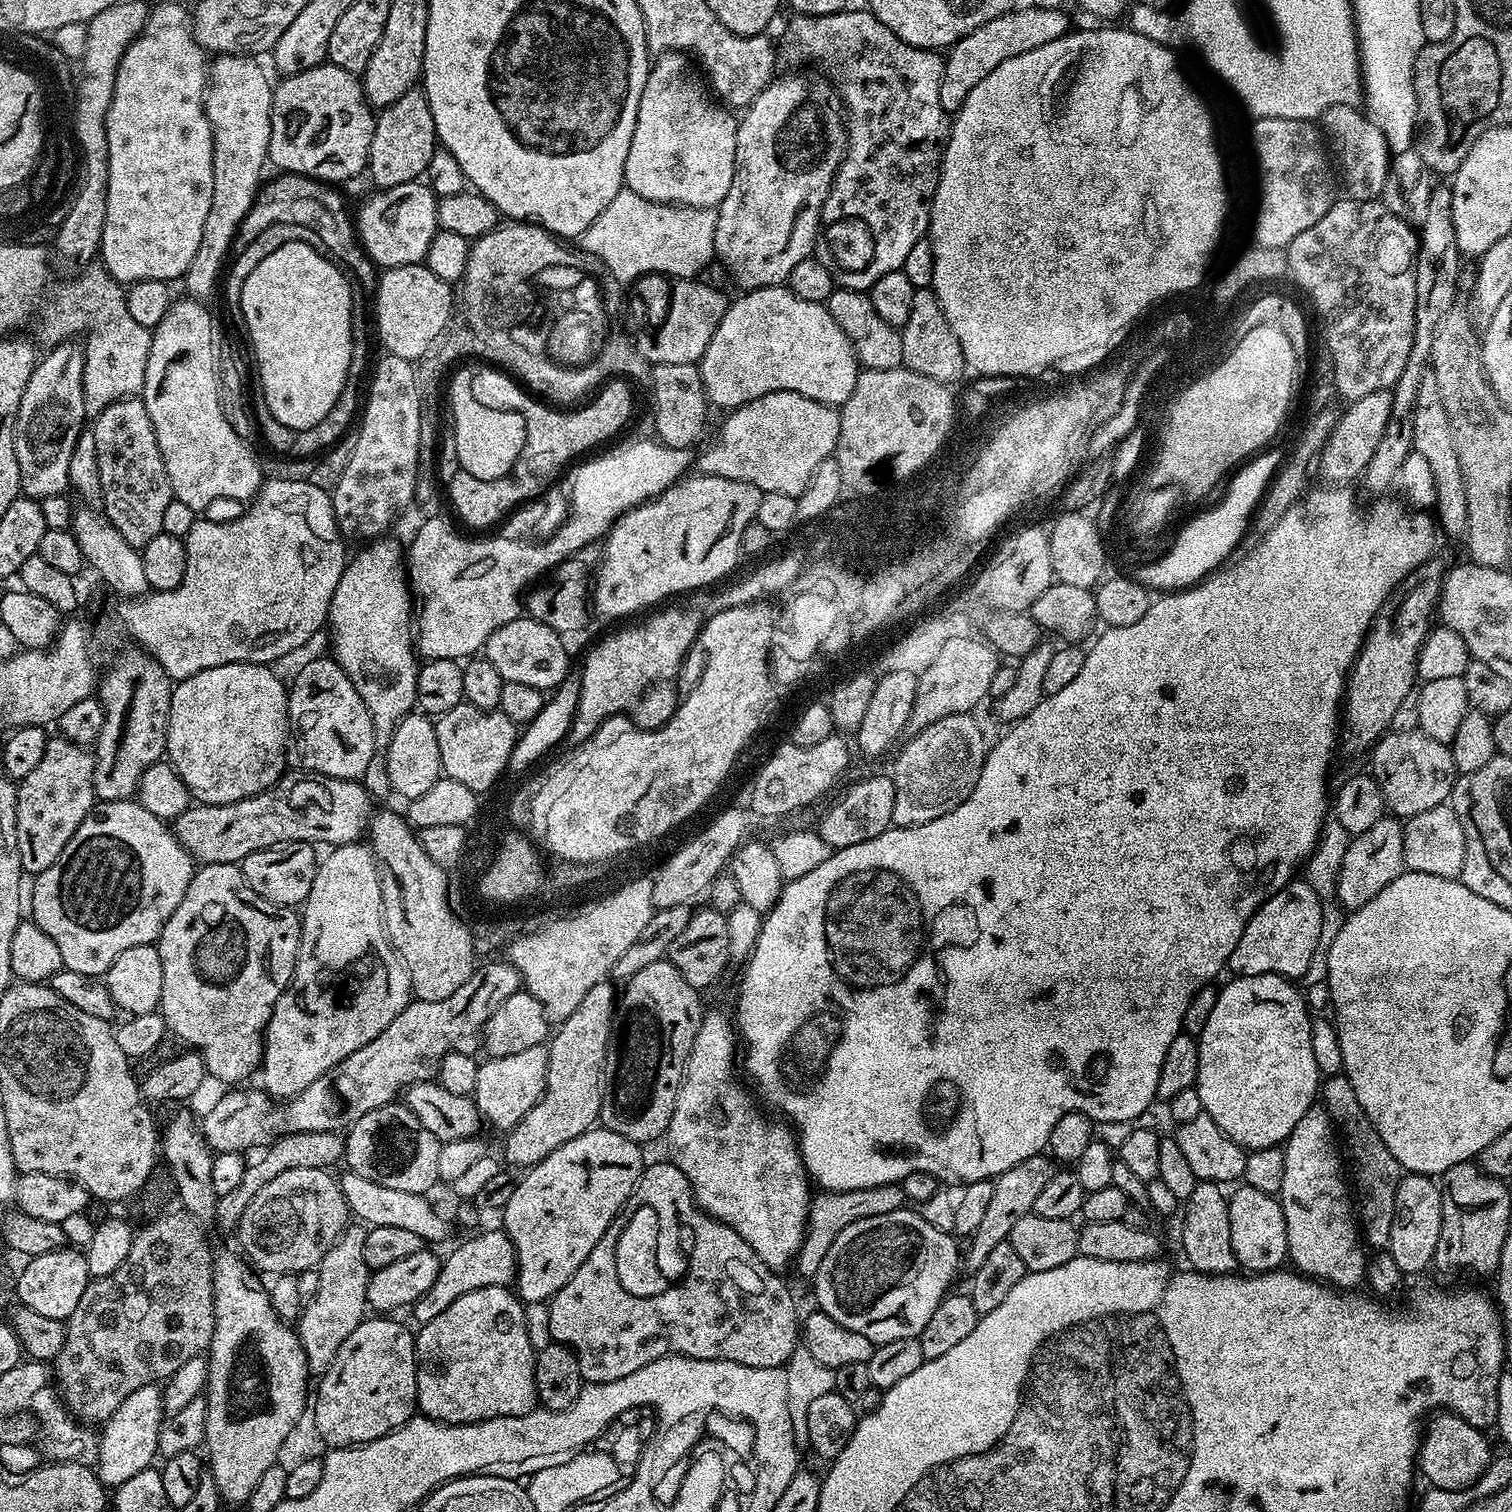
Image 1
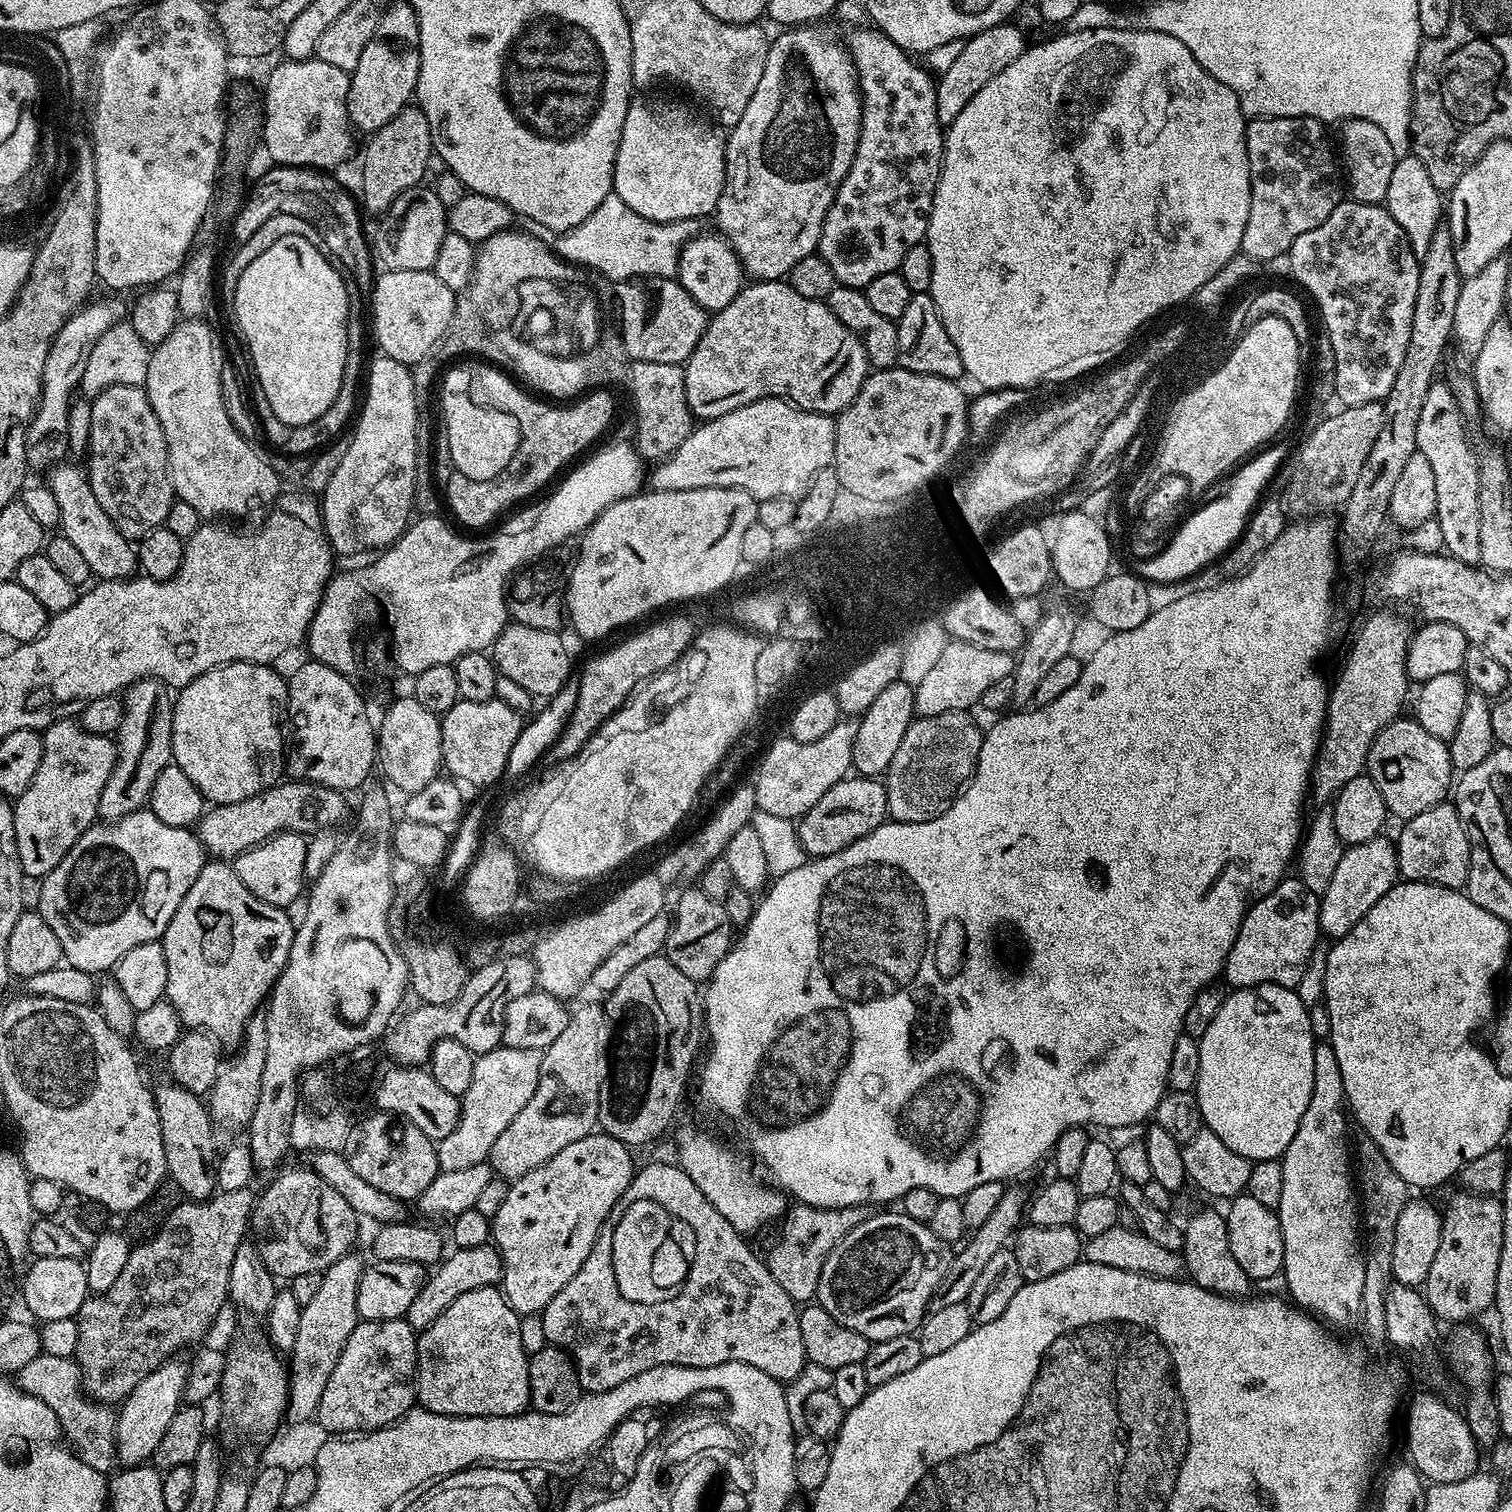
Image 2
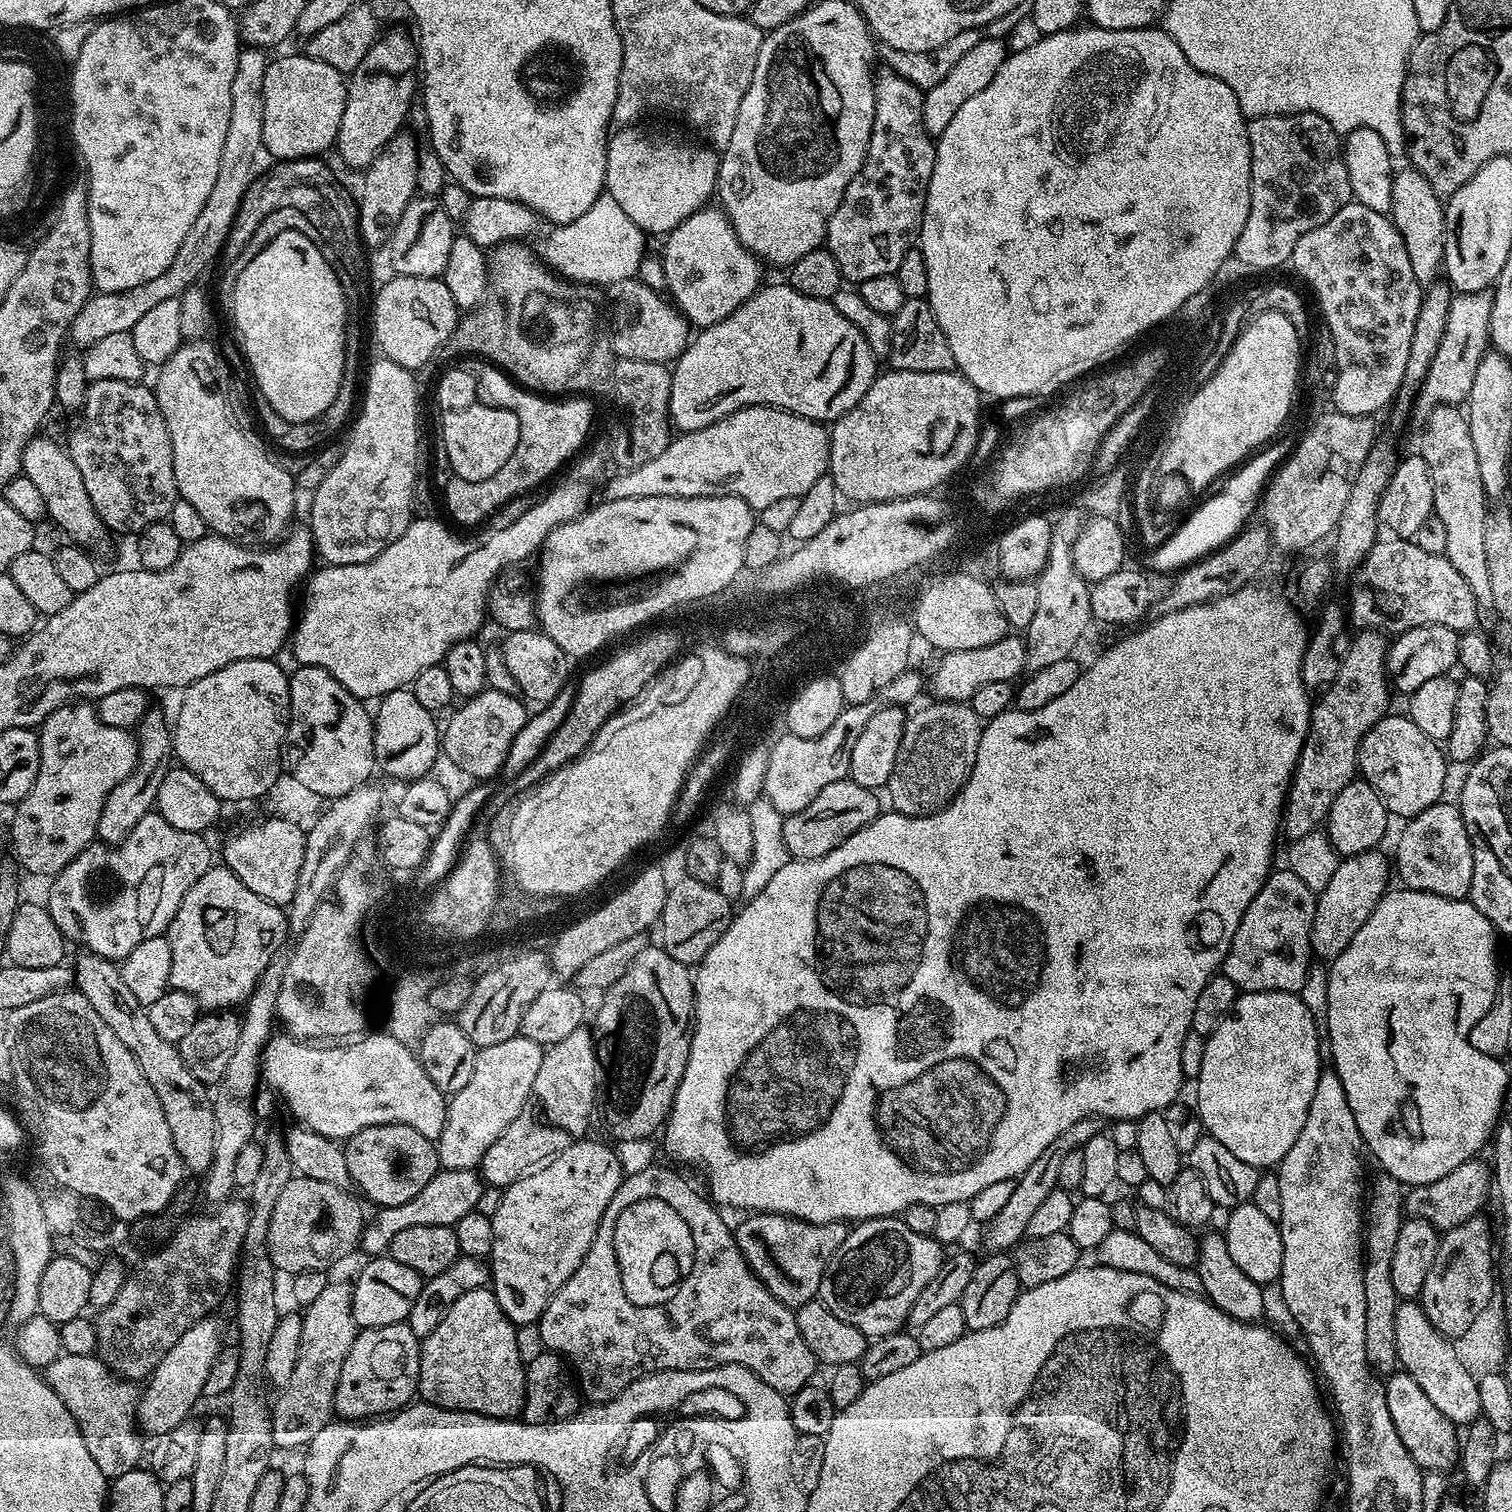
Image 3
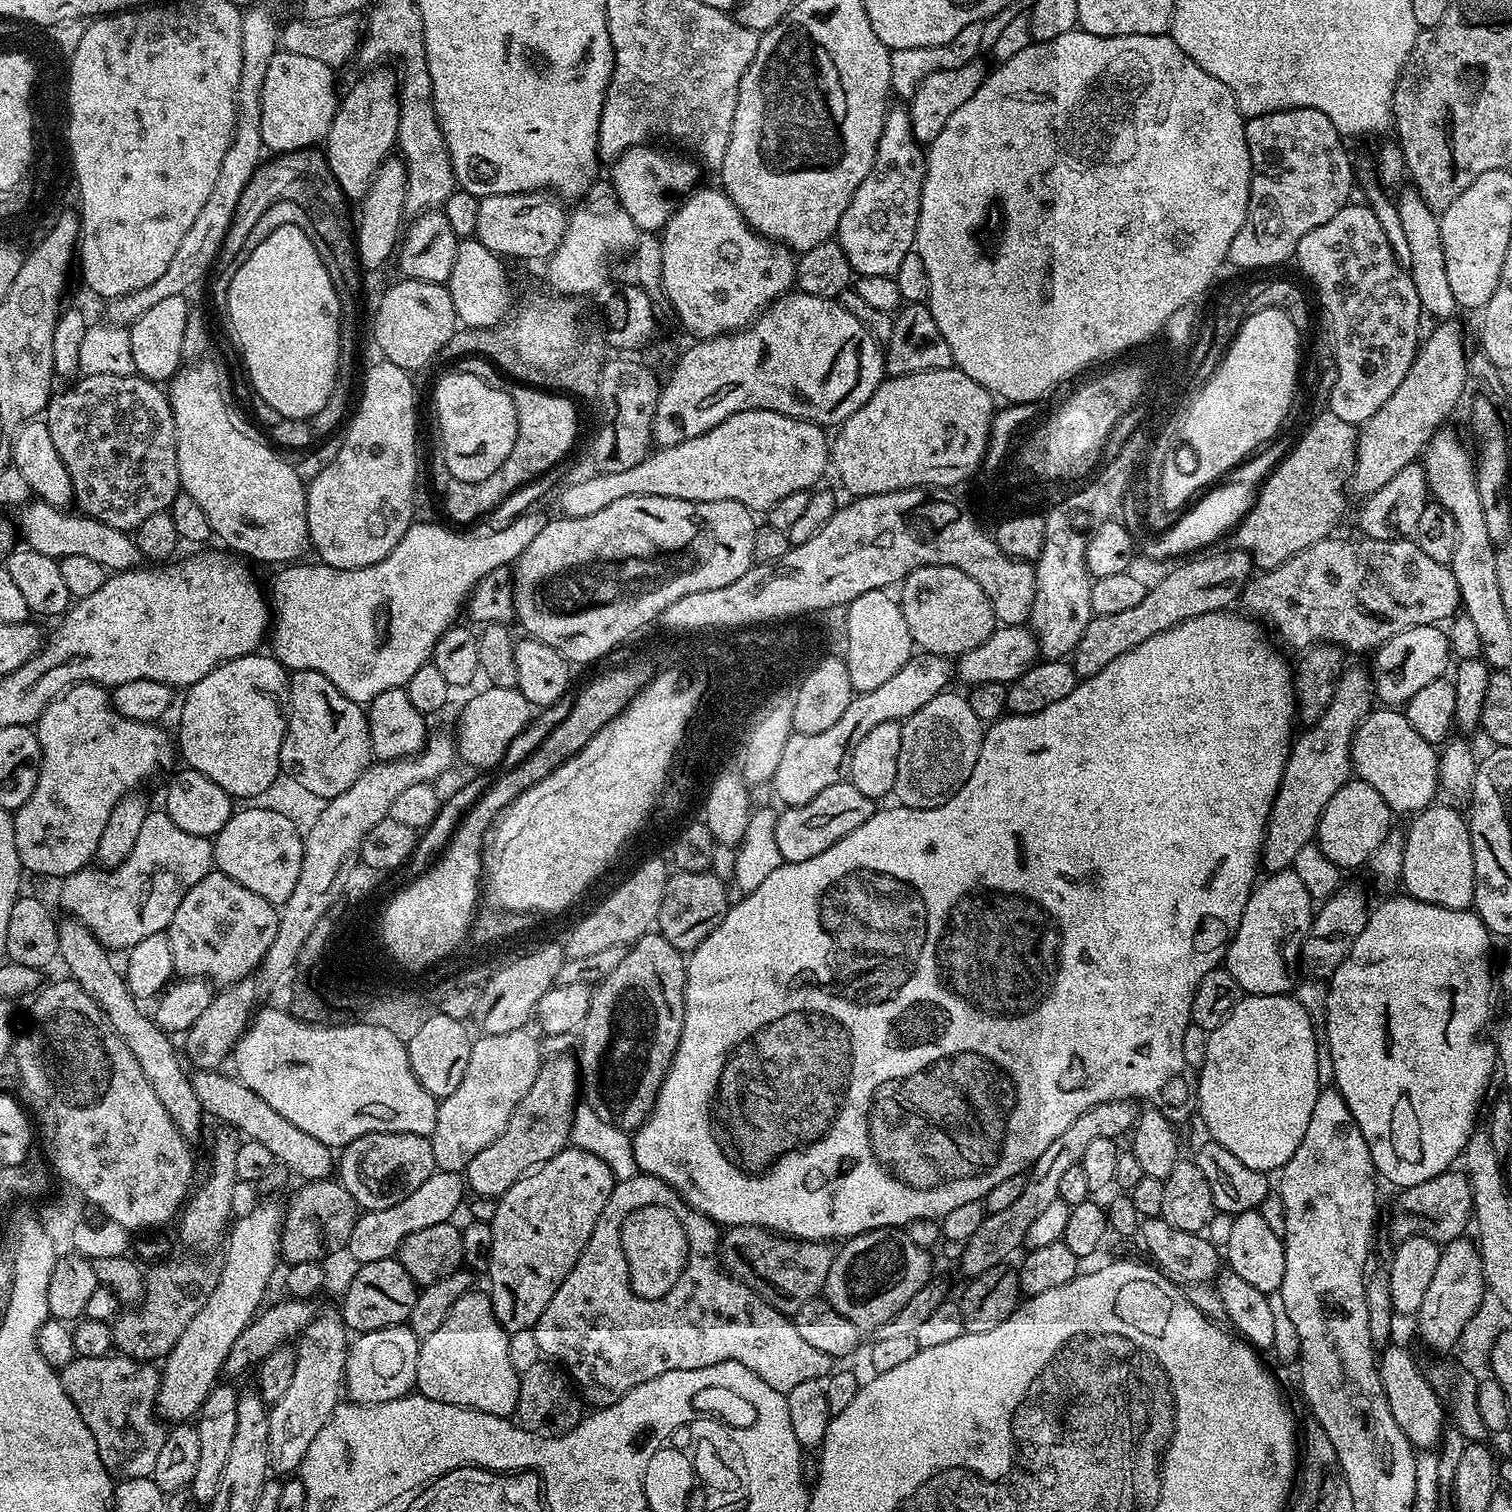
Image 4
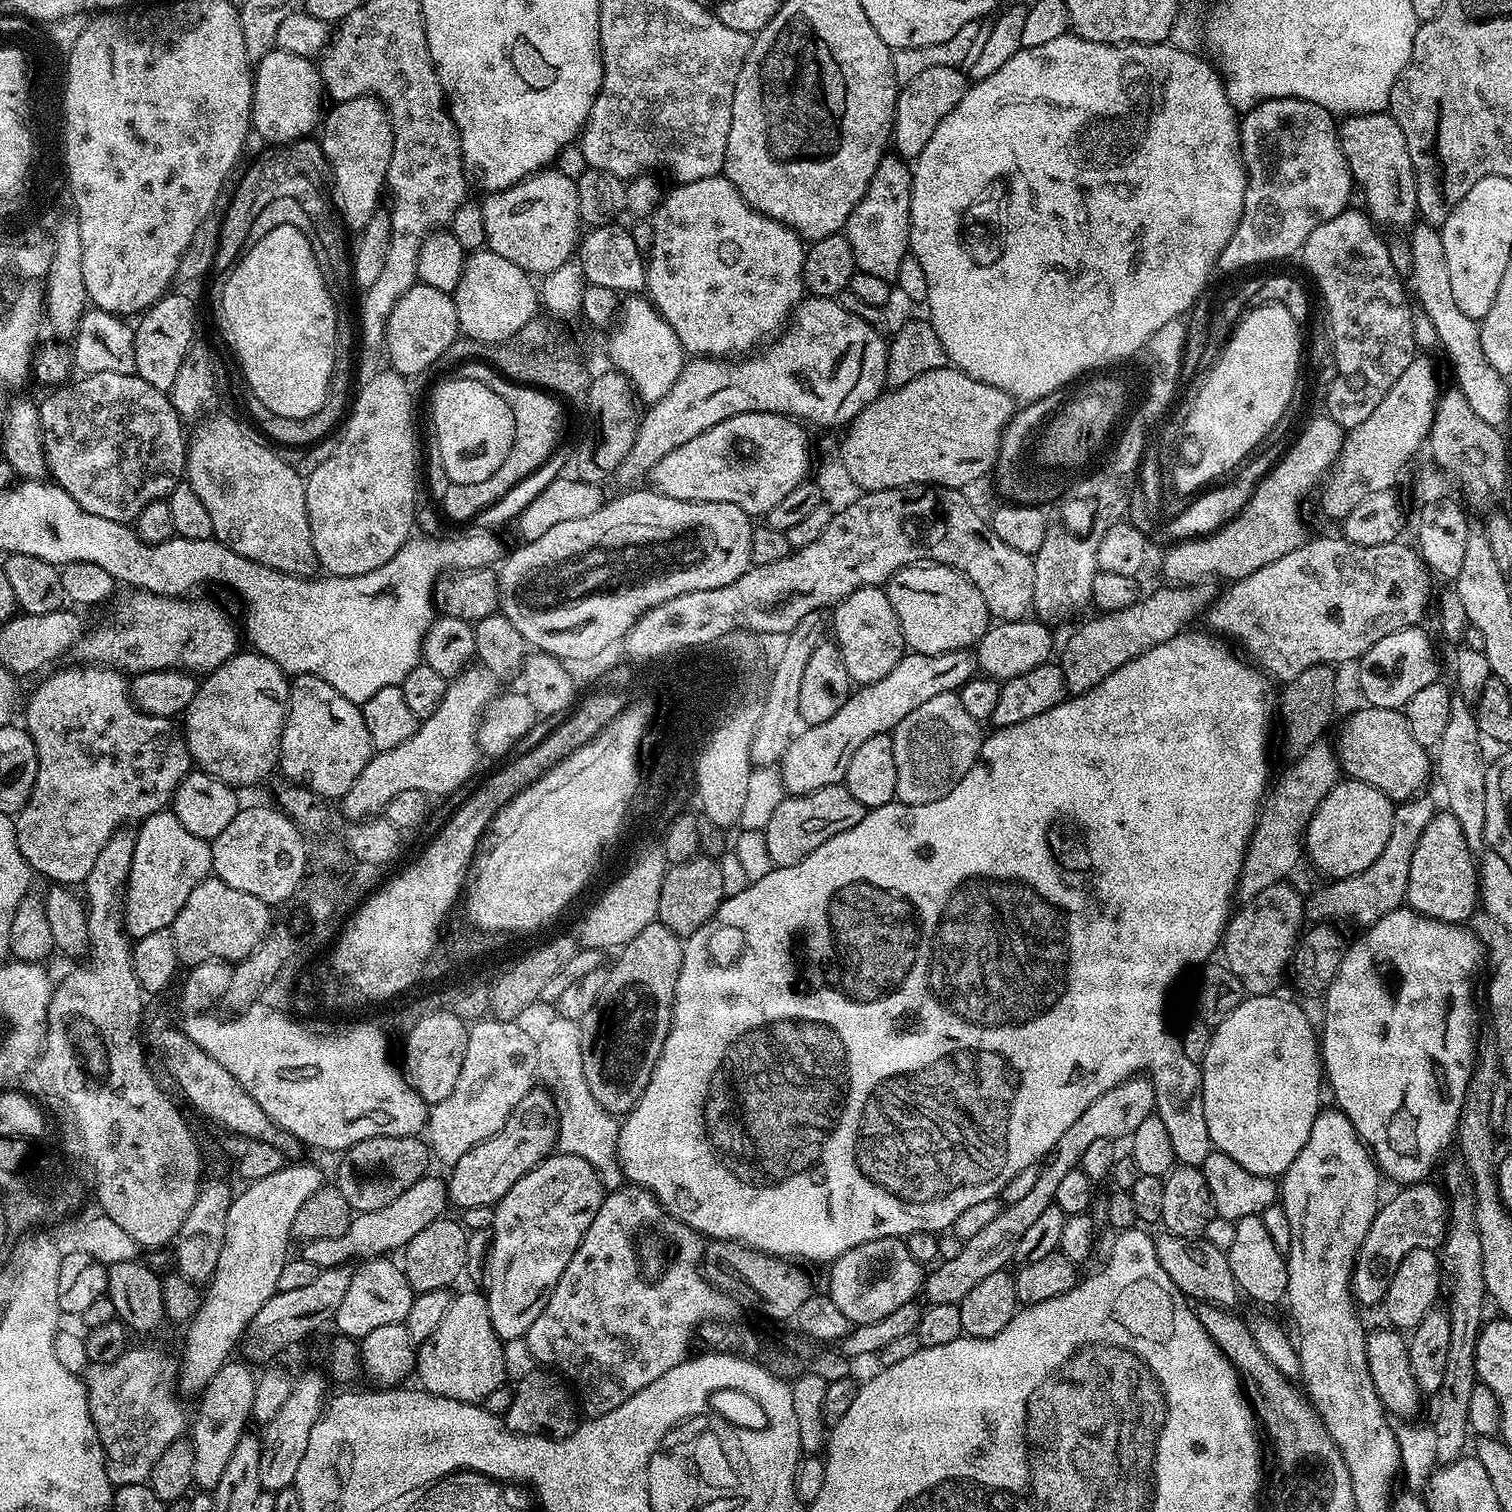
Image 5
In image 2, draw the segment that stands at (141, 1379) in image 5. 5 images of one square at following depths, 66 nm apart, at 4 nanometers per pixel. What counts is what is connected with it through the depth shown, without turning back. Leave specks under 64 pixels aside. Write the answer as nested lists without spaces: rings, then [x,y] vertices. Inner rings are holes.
[[[41,1354],[19,1372],[18,1384],[23,1391],[36,1396],[54,1410],[54,1414],[60,1420],[63,1439],[67,1441],[72,1451],[86,1462],[86,1466],[105,1474],[113,1471],[112,1464],[117,1463],[117,1413],[109,1405],[102,1404],[89,1395],[82,1383],[80,1366],[75,1359]]]

